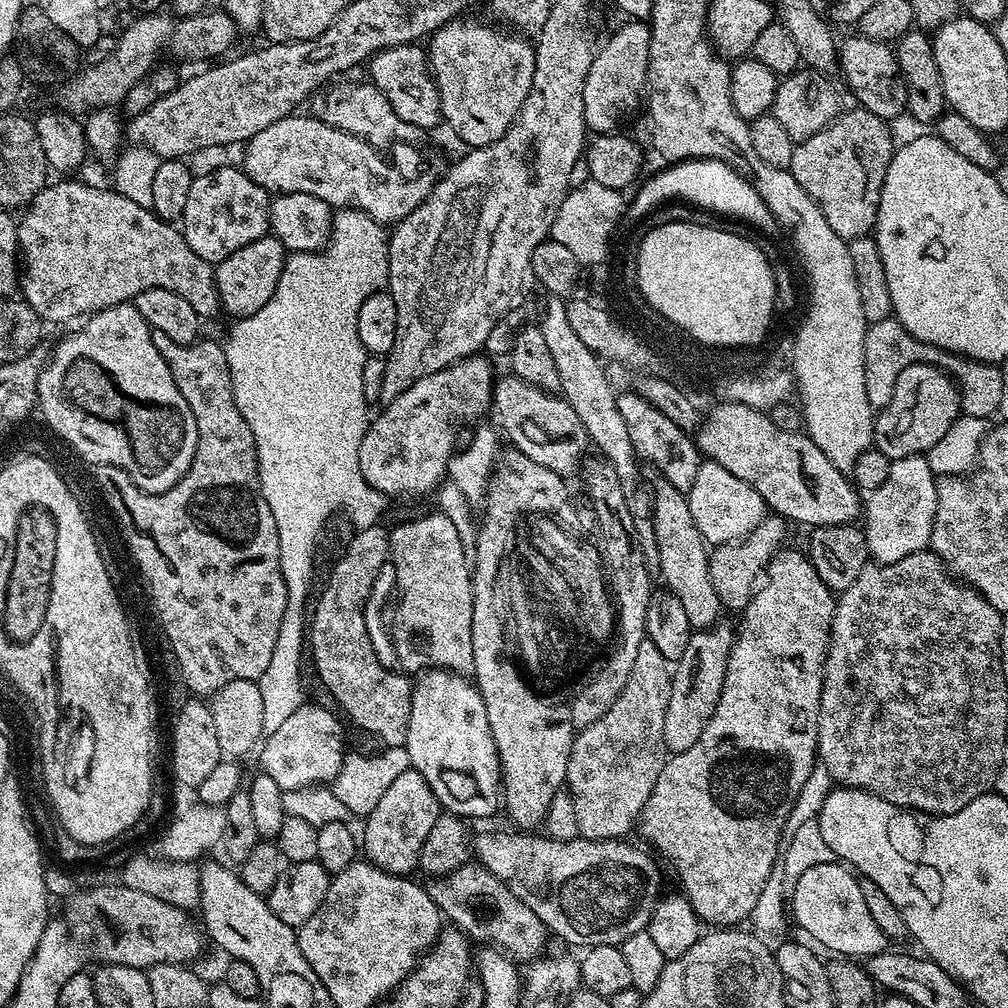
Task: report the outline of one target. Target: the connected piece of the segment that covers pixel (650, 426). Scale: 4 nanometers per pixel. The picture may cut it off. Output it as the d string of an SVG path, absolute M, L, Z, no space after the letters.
M635 390L621 391L617 395L618 411L626 422L626 430L630 433L630 442L634 442L637 457L645 465L653 464L661 472L663 483L674 486L687 494L690 486L694 486L694 478L698 478L698 470L702 463L702 453L696 446L695 439L684 432L662 410L658 410L646 398L642 398Z

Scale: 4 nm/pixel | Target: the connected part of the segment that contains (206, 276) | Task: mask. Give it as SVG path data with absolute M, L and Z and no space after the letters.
M60 178L57 184L52 182L45 186L23 209L21 216L24 217L19 218L16 225L16 243L22 257L18 288L22 298L41 320L49 325L64 324L67 320L79 321L93 312L101 312L103 308L135 301L139 292L151 288L174 290L174 294L186 298L194 314L202 318L221 311L213 265L190 250L183 231L175 223L160 219L152 208L130 202L130 198L121 192L107 192L104 188L72 179L76 178Z

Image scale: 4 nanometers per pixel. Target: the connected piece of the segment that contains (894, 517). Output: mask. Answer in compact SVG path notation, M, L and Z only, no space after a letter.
M927 455L911 456L893 460L890 466L890 475L886 477L886 483L883 486L878 486L878 490L867 493L862 504L862 531L866 538L869 557L875 563L898 562L898 558L906 558L906 554L918 554L931 545L932 527L938 506L937 479L938 476L932 472L928 465Z

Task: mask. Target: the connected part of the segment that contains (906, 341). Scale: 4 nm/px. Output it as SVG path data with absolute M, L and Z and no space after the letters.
M883 320L877 324L869 324L864 339L864 377L866 378L866 398L873 410L879 410L890 402L890 394L894 394L894 386L898 382L898 374L906 370L906 366L929 364L932 368L944 373L958 389L962 401L963 415L987 421L995 417L1002 400L1002 374L995 364L984 364L981 360L970 360L954 352L946 352L933 344L914 338L900 324L899 320Z

